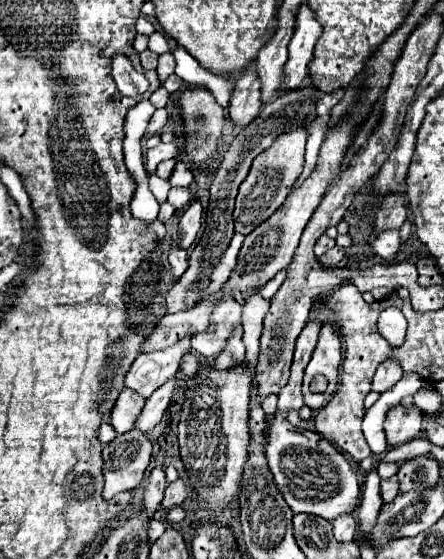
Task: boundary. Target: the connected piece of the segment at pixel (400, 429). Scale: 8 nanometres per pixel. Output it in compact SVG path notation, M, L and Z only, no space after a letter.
M393 406L387 412L385 420L385 434L387 434L387 444L389 446L401 446L415 436L421 434L421 422L423 422L423 412L415 406L405 408L405 406Z

